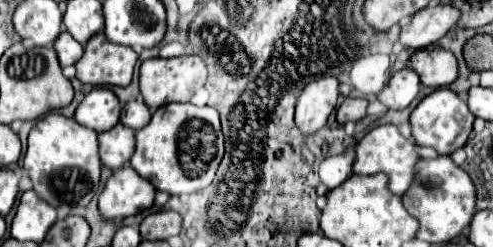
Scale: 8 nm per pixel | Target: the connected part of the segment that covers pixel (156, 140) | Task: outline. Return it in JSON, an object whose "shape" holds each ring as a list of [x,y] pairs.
{"shape":[[[189,102],[161,106],[151,122],[135,132],[135,140],[137,146],[129,160],[131,166],[157,190],[167,194],[191,194],[209,186],[215,180],[215,172],[225,152],[219,112]]]}

